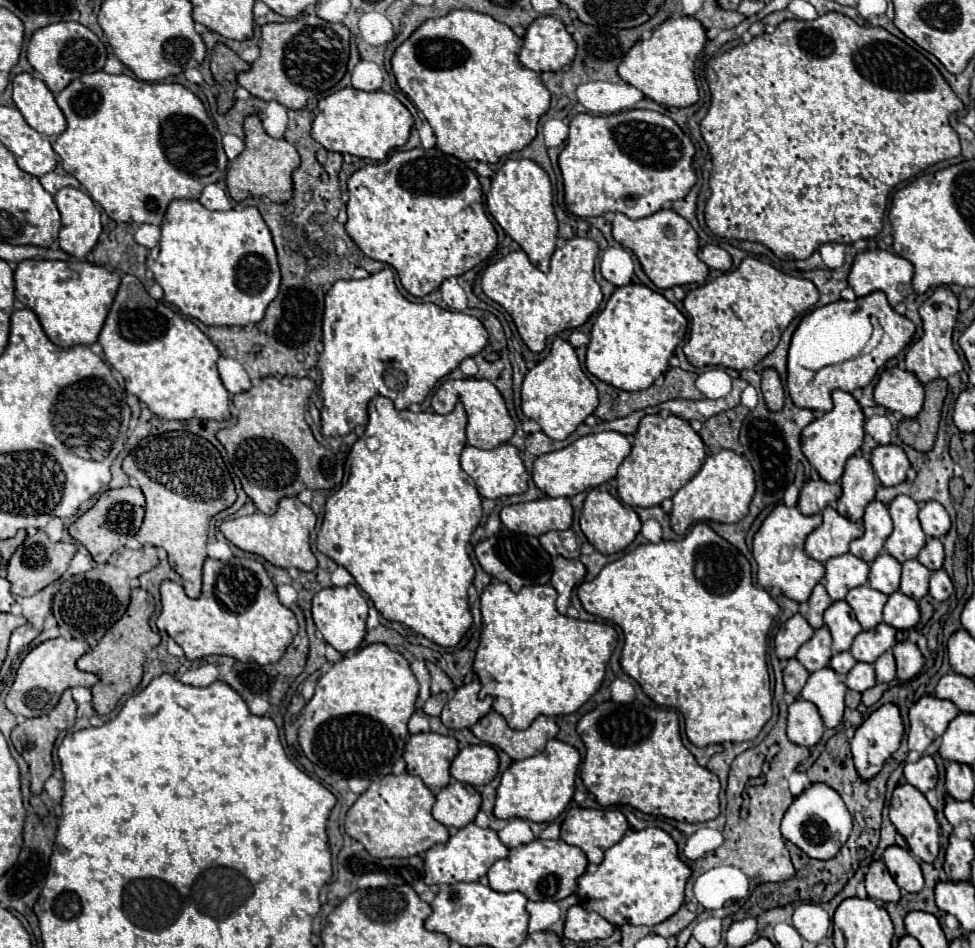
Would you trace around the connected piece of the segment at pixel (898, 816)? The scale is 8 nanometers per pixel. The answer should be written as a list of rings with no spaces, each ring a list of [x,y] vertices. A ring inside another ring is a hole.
[[[899,785],[893,791],[893,799],[889,805],[889,817],[891,823],[895,825],[897,833],[905,837],[909,849],[913,855],[917,855],[921,861],[925,863],[933,863],[935,857],[939,855],[939,825],[937,825],[937,817],[933,807],[929,805],[929,801],[925,799],[923,793],[917,793],[917,789],[913,789],[913,785]]]

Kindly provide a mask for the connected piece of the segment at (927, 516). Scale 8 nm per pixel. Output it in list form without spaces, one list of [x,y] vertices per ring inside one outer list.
[[[937,501],[925,503],[919,511],[919,519],[927,537],[943,537],[951,529],[949,513],[943,509],[943,505],[937,505]]]

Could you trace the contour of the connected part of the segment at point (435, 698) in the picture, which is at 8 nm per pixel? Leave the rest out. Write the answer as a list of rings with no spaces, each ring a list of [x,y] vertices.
[[[437,693],[437,695],[431,695],[429,697],[429,701],[423,705],[423,711],[427,713],[427,715],[439,715],[441,711],[443,711],[443,707],[445,707],[445,703],[447,703],[447,695],[445,693]]]

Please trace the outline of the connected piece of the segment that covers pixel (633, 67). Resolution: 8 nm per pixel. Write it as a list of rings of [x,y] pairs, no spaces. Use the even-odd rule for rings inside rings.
[[[679,17],[679,19],[667,19],[665,23],[661,23],[653,35],[645,41],[637,41],[637,45],[633,45],[633,49],[625,55],[625,59],[619,65],[619,75],[623,81],[627,81],[629,85],[637,87],[639,91],[645,93],[645,97],[667,105],[667,107],[689,107],[699,99],[697,93],[697,83],[695,83],[695,59],[697,55],[703,51],[707,43],[707,35],[705,35],[705,27],[695,19],[695,17]]]

